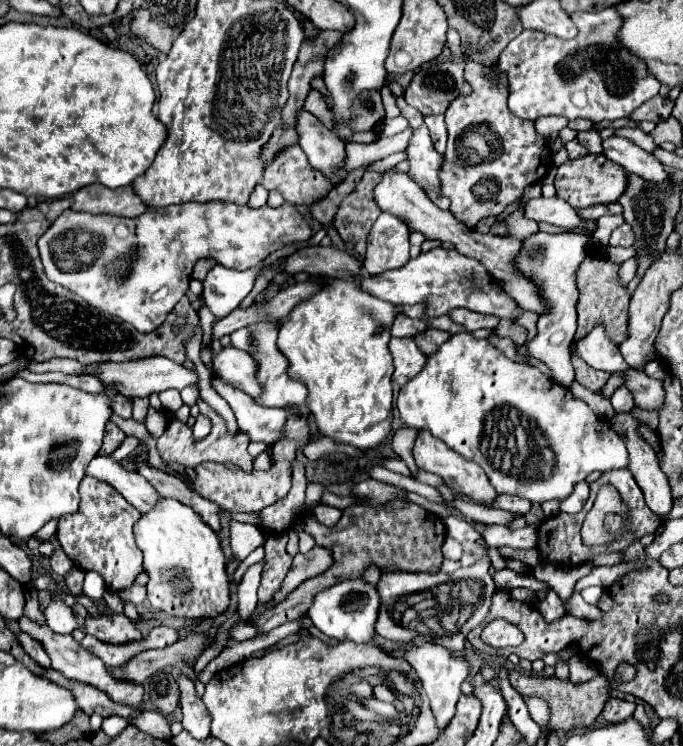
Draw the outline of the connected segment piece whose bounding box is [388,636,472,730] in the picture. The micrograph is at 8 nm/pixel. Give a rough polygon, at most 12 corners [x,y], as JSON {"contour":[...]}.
{"contour":[[422,636],[388,654],[418,672],[442,730],[470,660]]}

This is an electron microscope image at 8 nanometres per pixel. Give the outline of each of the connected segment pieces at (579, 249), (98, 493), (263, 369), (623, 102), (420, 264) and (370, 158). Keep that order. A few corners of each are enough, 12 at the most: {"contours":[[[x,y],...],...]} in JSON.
{"contours":[[[538,232],[520,270],[548,296],[526,344],[554,380],[570,386],[576,334],[576,268],[592,238]],[[86,476],[56,538],[110,592],[144,572],[140,512]],[[252,324],[260,406],[306,406],[308,388],[288,378],[278,324]],[[574,12],[578,36],[524,30],[498,60],[508,108],[626,118],[658,94],[618,42],[622,14]],[[442,246],[362,276],[392,304],[516,320],[518,302],[480,260]],[[408,126],[372,144],[346,144],[344,170],[368,166],[394,152],[402,152],[412,138]]]}

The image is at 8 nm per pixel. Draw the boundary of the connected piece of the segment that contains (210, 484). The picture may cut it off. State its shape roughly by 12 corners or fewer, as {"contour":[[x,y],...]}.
{"contour":[[288,416],[274,466],[246,474],[204,462],[182,480],[226,512],[258,512],[284,498],[306,418]]}

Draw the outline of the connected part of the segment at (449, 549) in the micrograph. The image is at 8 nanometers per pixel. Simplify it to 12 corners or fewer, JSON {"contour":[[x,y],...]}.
{"contour":[[446,538],[442,552],[458,562],[464,550],[454,538]]}

